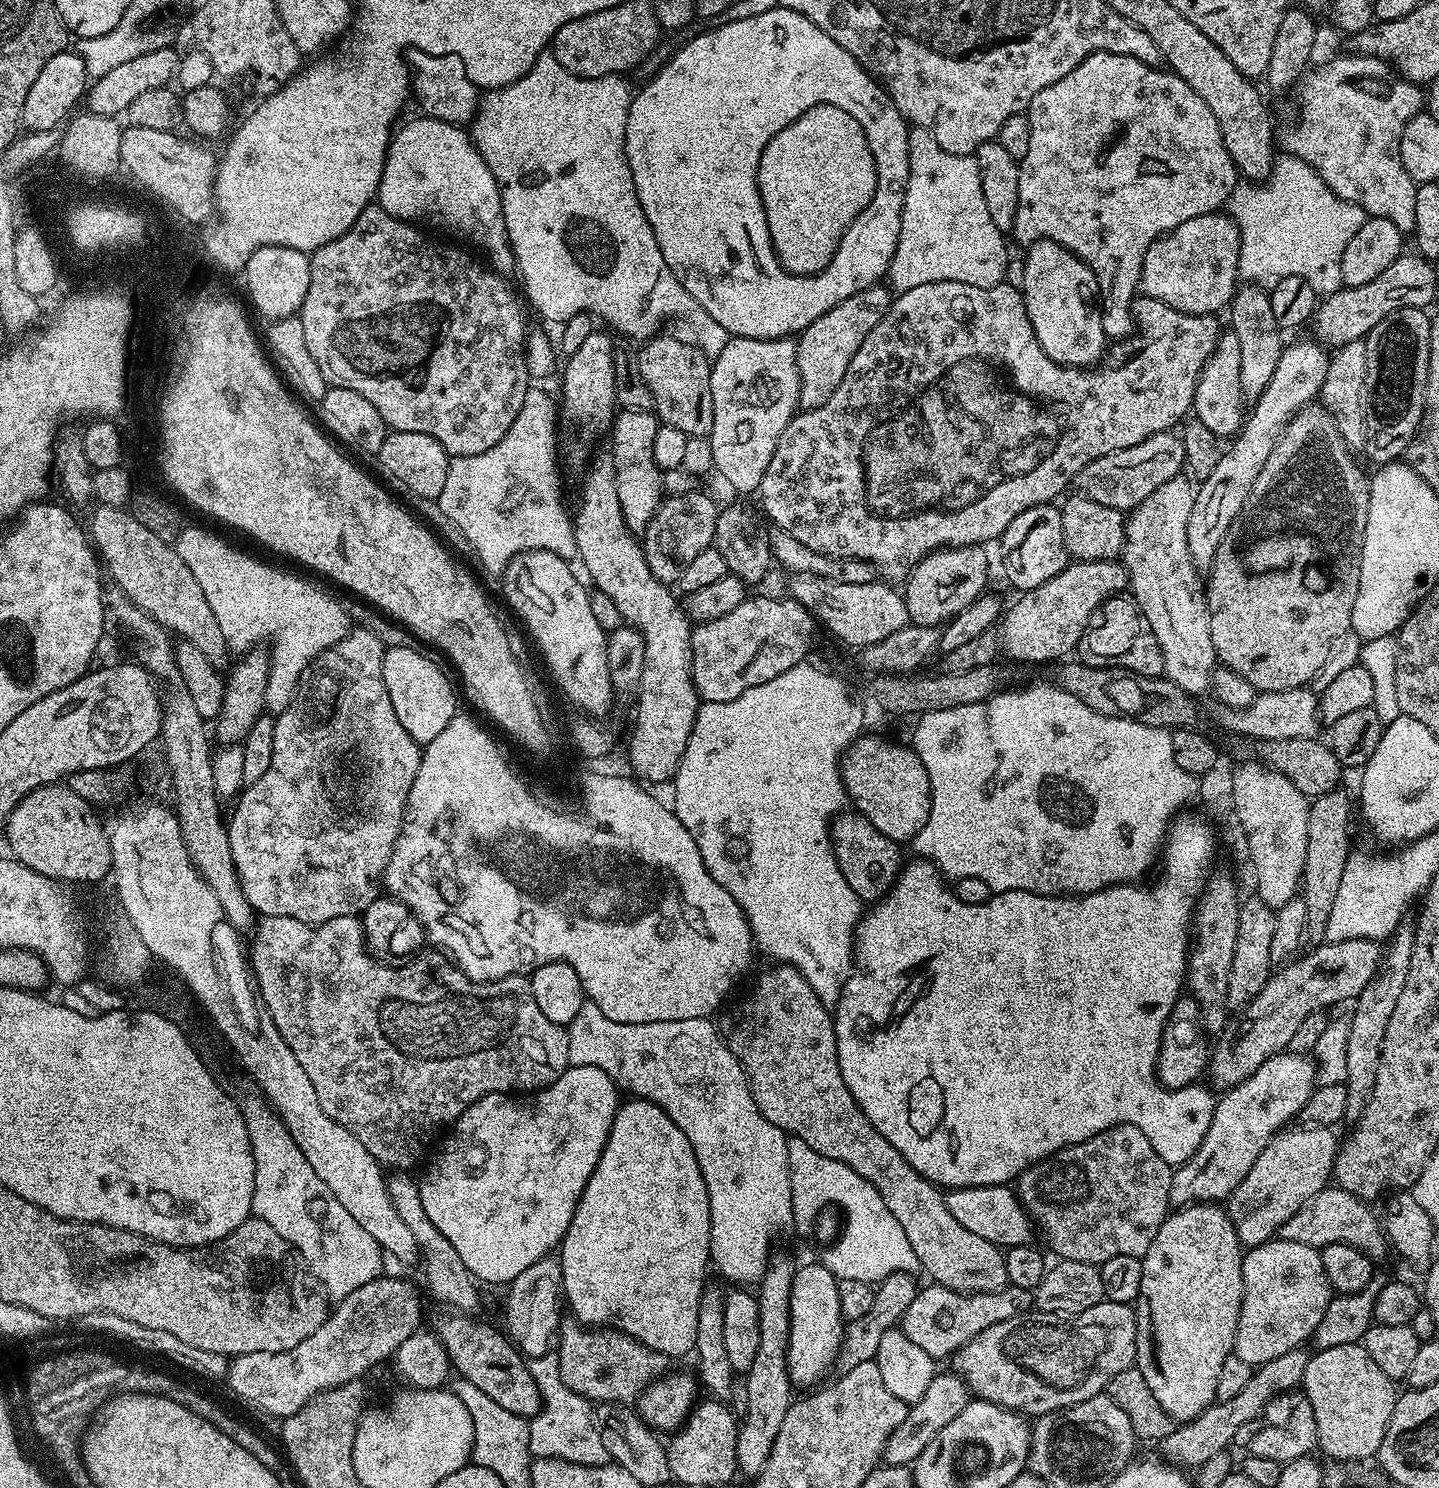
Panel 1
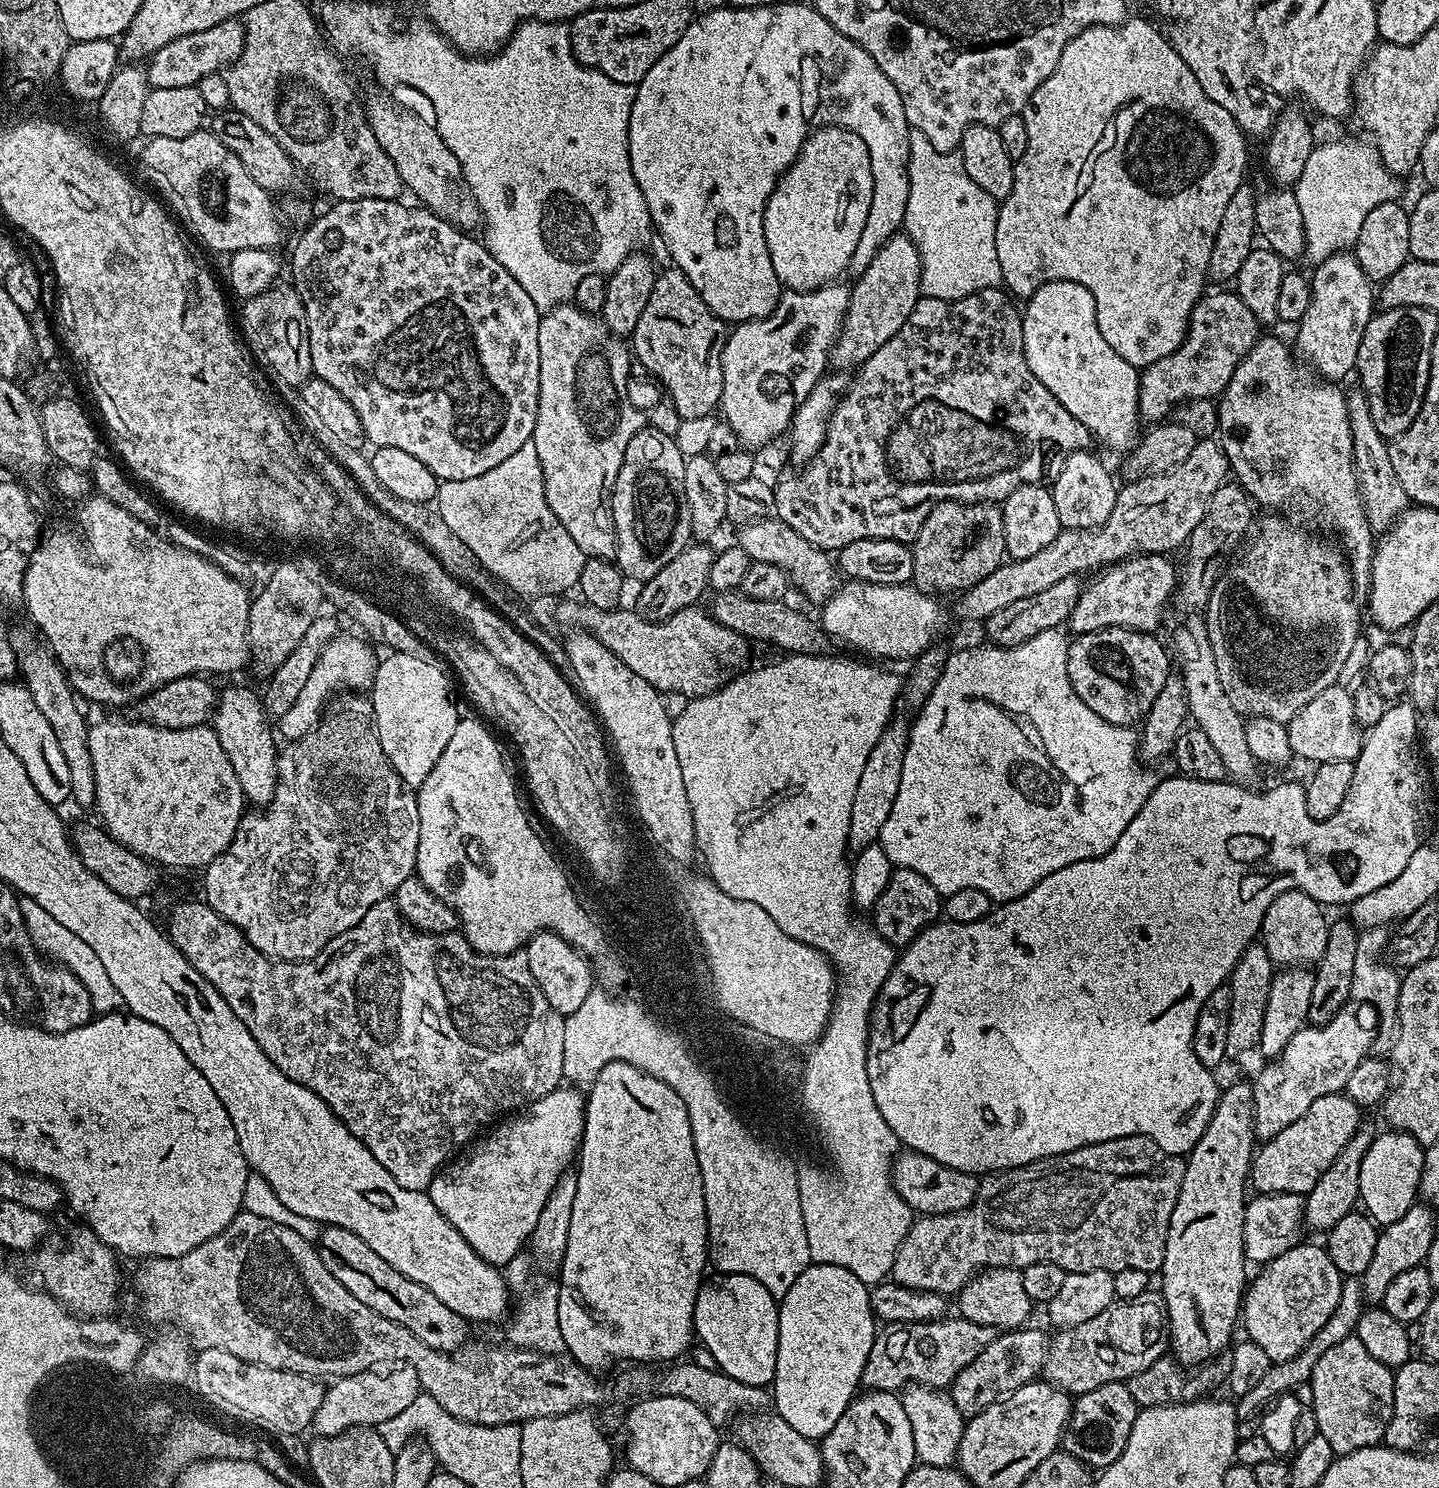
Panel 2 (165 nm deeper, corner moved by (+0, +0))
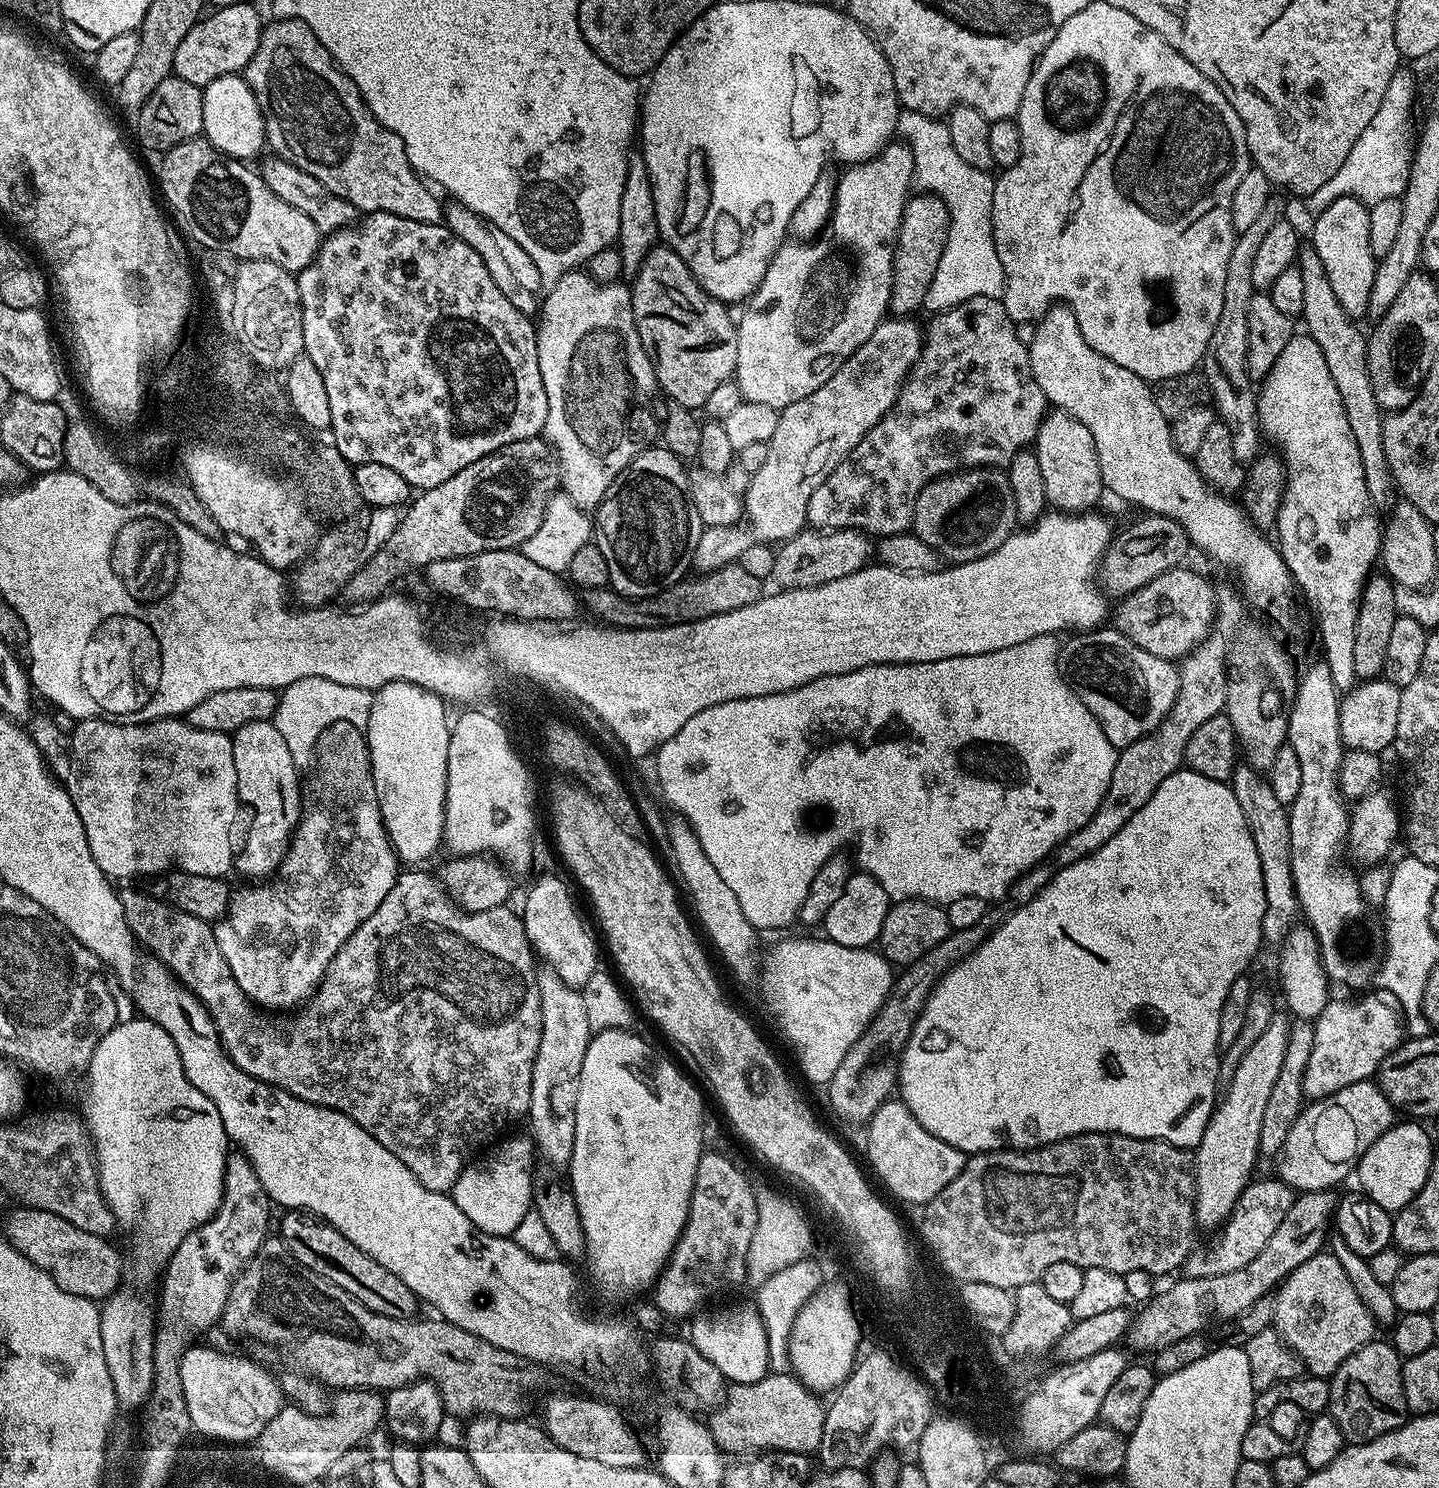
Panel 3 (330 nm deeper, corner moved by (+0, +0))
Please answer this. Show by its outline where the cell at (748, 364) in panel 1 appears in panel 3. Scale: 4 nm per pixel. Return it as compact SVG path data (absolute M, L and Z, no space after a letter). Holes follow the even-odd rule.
M890 142L874 158L863 160L860 164L854 164L843 169L844 173L841 174L840 181L835 181L834 184L832 214L828 217L819 238L813 239L811 242L796 242L800 244L781 243L780 249L774 254L774 258L766 270L766 278L762 278L762 282L747 301L746 307L748 309L741 316L738 316L736 329L738 334L738 362L736 363L734 379L744 400L762 402L762 406L783 410L786 406L806 398L806 394L814 394L814 390L818 390L818 386L822 386L822 382L830 382L832 375L864 345L866 338L870 338L870 334L874 334L876 327L889 315L892 303L892 281L894 279L893 245L897 243L900 235L900 223L904 217L904 208L908 204L908 197L914 188L914 154L908 148L907 143L896 143Z

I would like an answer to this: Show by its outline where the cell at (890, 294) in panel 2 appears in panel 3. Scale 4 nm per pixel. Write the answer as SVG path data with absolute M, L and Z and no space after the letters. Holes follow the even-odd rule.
M912 194L908 197L908 204L904 208L904 217L900 223L898 247L894 252L894 279L890 308L896 316L911 317L916 314L912 312L924 308L926 290L930 290L930 282L934 282L934 274L938 274L938 262L942 262L942 254L950 230L950 210L944 199L933 194L916 195Z

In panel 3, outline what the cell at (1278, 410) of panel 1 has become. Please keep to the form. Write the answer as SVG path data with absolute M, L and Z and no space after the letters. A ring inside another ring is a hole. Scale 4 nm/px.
M1340 196L1329 204L1323 205L1320 217L1312 224L1312 240L1310 246L1322 258L1322 266L1326 266L1326 278L1330 278L1330 286L1334 289L1334 295L1338 302L1347 310L1349 316L1360 318L1368 311L1368 299L1370 298L1370 286L1374 286L1374 274L1378 258L1370 250L1370 214L1369 205L1363 200L1357 200L1354 196Z

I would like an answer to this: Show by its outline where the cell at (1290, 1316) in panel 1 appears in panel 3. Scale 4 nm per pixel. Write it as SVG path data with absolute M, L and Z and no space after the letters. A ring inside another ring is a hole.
M1321 1254L1302 1262L1284 1279L1274 1296L1274 1327L1280 1337L1304 1364L1313 1376L1331 1378L1362 1346L1366 1346L1377 1335L1375 1317L1358 1298L1358 1290L1350 1286L1342 1262L1331 1254Z

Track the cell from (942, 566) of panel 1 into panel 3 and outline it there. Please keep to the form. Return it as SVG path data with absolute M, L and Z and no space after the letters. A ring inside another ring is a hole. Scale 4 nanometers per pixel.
M972 466L936 477L916 496L912 515L914 535L938 550L945 561L952 564L965 564L998 550L998 546L1002 546L1002 542L1012 535L1017 524L1014 490L1010 488L1008 473L996 466Z

